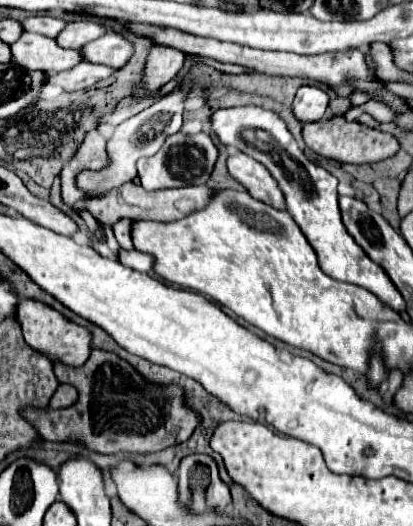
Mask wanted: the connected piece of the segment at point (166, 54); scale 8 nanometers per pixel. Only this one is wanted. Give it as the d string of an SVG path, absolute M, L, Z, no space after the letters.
M161 45L153 47L145 65L145 75L151 75L151 77L145 77L145 83L147 83L145 87L149 91L155 91L159 85L173 79L175 73L181 71L183 61L185 61L185 55L179 49L161 47Z

